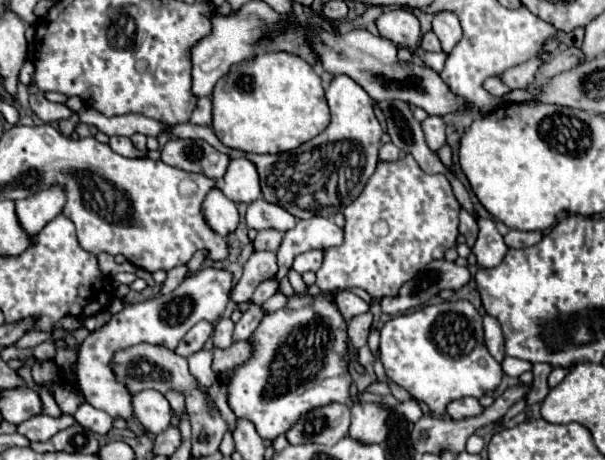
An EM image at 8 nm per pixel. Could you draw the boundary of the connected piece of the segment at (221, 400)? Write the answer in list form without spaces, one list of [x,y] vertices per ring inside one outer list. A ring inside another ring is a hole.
[[[215,382],[215,386],[211,386],[209,390],[211,390],[211,398],[215,398],[215,404],[219,406],[223,418],[227,418],[229,430],[233,430],[233,428],[235,428],[235,420],[237,420],[237,416],[235,416],[235,412],[231,410],[231,406],[229,406],[229,402],[227,402],[227,398],[229,398],[227,386],[225,386],[223,382]]]

